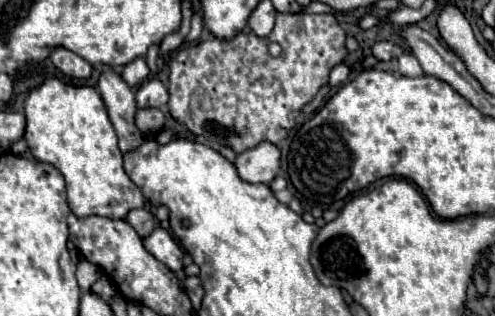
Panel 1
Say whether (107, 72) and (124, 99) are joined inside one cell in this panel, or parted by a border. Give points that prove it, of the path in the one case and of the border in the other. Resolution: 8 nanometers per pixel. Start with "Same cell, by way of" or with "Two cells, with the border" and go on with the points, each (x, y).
Same cell, by way of (117, 86)

